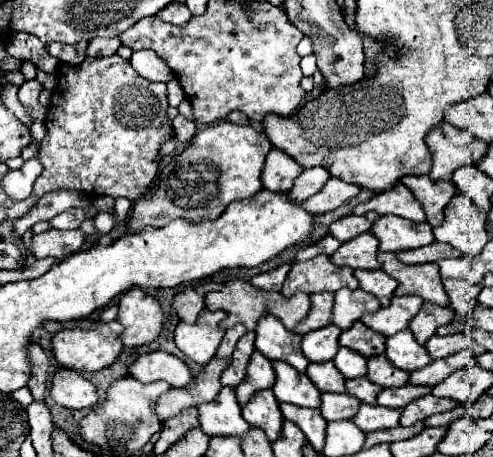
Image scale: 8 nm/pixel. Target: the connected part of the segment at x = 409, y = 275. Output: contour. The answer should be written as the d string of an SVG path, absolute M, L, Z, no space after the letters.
M378 253L382 269L398 281L394 295L418 295L428 303L448 307L446 291L438 273L438 265L404 265L394 253Z

